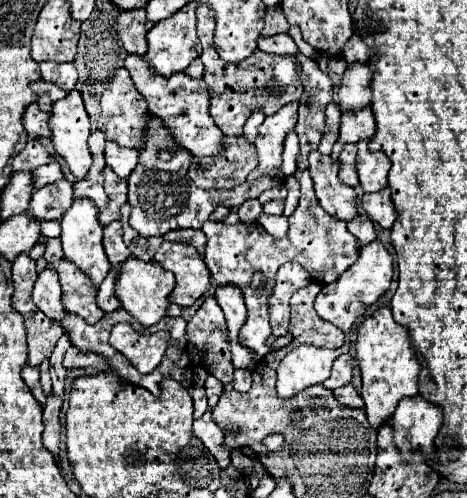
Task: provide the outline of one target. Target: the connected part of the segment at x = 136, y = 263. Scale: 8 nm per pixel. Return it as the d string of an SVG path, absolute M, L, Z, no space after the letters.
M128 257L120 263L120 277L116 279L116 297L120 299L122 307L138 319L144 327L156 325L168 309L168 295L174 289L174 273L166 271L162 265L156 265L156 261L142 261L136 257Z

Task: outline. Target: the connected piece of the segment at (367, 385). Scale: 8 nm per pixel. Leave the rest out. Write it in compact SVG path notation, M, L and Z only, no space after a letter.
M382 305L358 325L356 357L358 357L360 377L362 377L360 395L366 403L366 417L368 417L368 423L374 429L378 429L382 423L386 423L392 417L402 397L418 395L420 363L414 355L408 331L404 329L404 325L394 321L390 307Z

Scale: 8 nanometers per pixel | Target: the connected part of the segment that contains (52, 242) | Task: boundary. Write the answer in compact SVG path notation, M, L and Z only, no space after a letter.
M40 237L40 241L46 247L44 259L48 261L48 267L56 269L56 273L60 275L64 309L88 323L96 323L104 313L96 305L96 289L92 287L92 281L64 257L58 237Z

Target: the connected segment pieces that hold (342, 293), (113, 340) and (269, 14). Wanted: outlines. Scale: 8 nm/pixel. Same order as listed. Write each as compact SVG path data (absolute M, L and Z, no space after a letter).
M372 241L370 245L362 247L358 259L362 259L362 265L354 265L342 277L338 277L338 281L324 285L314 303L320 319L334 323L346 335L350 333L352 325L362 319L366 307L372 305L390 287L392 281L392 257L380 241Z
M118 323L114 325L110 333L110 345L124 353L130 363L140 371L140 373L152 373L158 363L162 361L162 355L168 347L169 332L158 331L158 333L138 333L132 329L128 323Z
M268 7L264 15L264 29L262 35L272 35L272 33L286 33L290 29L286 17L282 15L280 7Z

